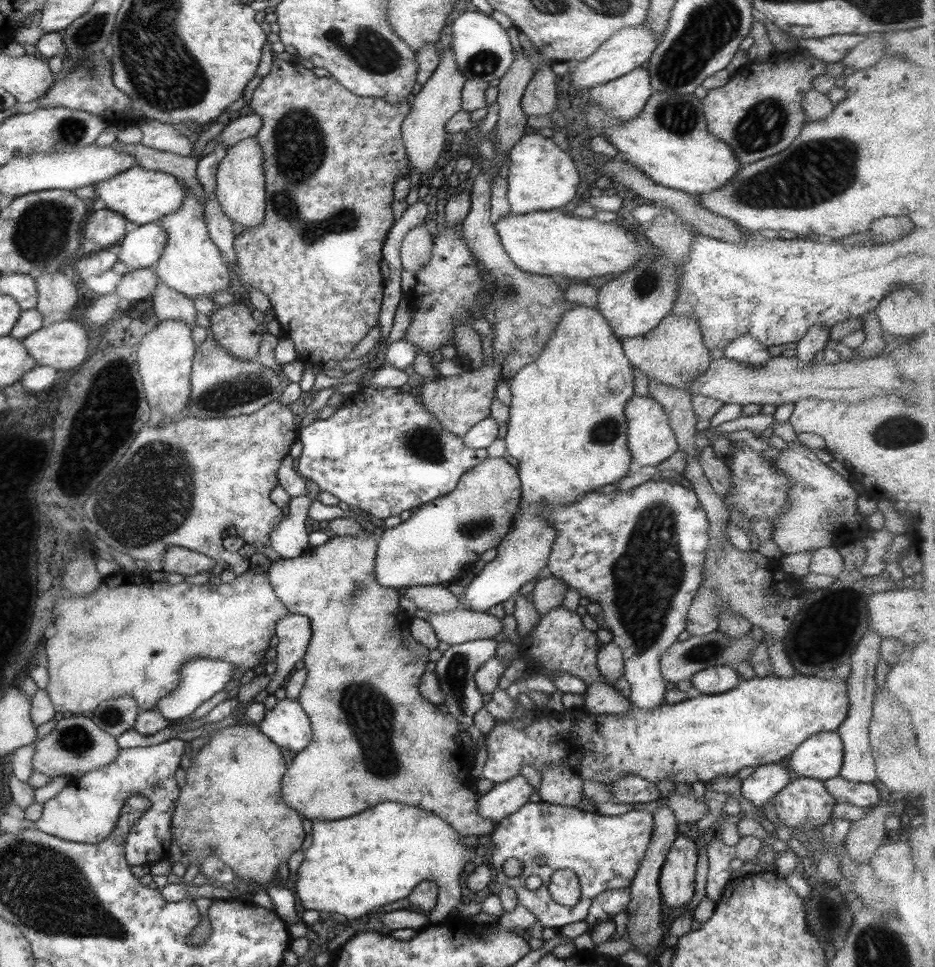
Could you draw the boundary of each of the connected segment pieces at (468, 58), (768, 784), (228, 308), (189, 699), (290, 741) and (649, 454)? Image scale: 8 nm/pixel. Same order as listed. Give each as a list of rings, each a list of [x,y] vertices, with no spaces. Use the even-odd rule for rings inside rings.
[[[466,11],[450,20],[452,27],[452,49],[454,49],[457,67],[466,80],[479,79],[489,84],[497,83],[513,63],[514,50],[506,29],[491,15],[482,11]]]
[[[785,762],[758,766],[754,773],[742,780],[740,794],[756,808],[769,803],[790,782],[790,770]]]
[[[234,301],[231,305],[216,305],[216,311],[209,316],[209,332],[224,347],[228,354],[240,360],[252,360],[258,357],[258,348],[262,340],[261,326],[252,317],[252,309],[246,303]]]
[[[194,657],[185,660],[180,670],[180,686],[174,692],[170,692],[168,696],[158,699],[155,704],[155,710],[158,710],[170,722],[180,720],[185,716],[190,717],[199,706],[218,692],[222,692],[224,686],[233,679],[233,674],[237,672],[237,666],[225,660]]]
[[[285,699],[267,711],[259,729],[281,749],[302,752],[312,740],[311,720],[297,700]]]
[[[638,395],[631,396],[625,404],[625,415],[628,425],[628,448],[635,468],[658,466],[679,449],[668,415],[664,407],[654,398]]]

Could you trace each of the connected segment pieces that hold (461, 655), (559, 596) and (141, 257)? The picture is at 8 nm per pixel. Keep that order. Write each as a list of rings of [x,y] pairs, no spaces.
[[[481,639],[463,643],[462,645],[451,646],[443,652],[442,658],[436,662],[435,673],[444,694],[444,704],[448,707],[450,716],[457,721],[472,726],[475,714],[485,706],[487,697],[478,692],[475,674],[476,671],[490,657],[497,654],[498,643],[493,639]]]
[[[544,574],[542,578],[538,579],[536,588],[532,592],[532,604],[536,611],[542,615],[565,605],[566,588],[567,585],[563,580],[559,580],[551,574]]]
[[[158,222],[143,224],[126,232],[118,259],[131,271],[154,268],[166,243],[166,232]]]

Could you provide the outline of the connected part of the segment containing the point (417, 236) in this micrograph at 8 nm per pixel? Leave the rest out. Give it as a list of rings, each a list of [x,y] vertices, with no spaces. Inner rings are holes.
[[[426,221],[412,228],[401,242],[401,265],[406,272],[416,274],[429,264],[433,239],[426,227]]]

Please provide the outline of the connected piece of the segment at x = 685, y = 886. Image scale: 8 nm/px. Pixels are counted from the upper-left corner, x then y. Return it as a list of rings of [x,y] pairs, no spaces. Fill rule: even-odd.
[[[678,835],[660,871],[659,891],[664,902],[675,909],[694,896],[694,874],[698,848],[696,842]]]

